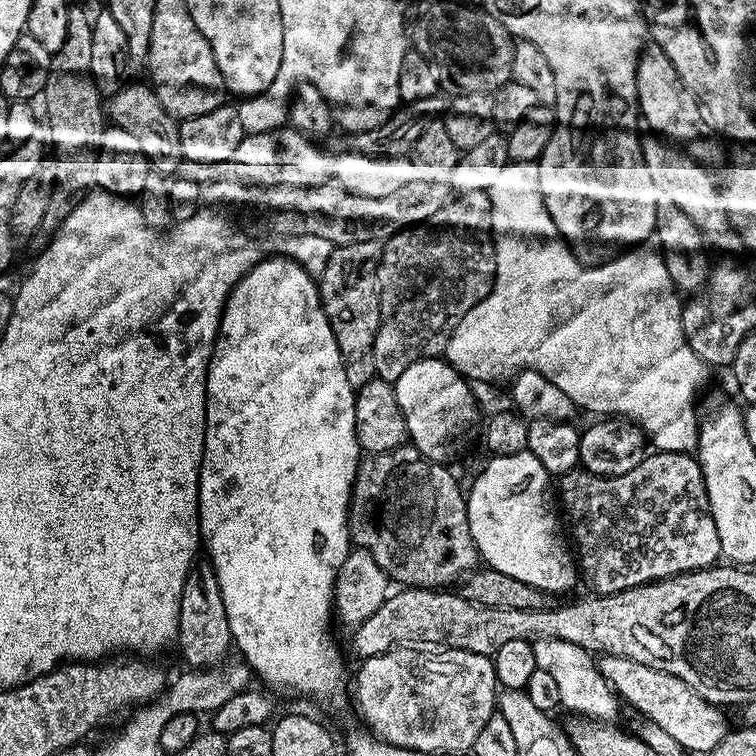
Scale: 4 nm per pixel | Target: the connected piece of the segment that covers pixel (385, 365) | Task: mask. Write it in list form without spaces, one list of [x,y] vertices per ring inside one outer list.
[[[470,190],[453,195],[447,204],[438,210],[429,220],[423,224],[416,224],[412,228],[406,228],[403,232],[395,232],[389,240],[383,241],[380,249],[380,265],[376,268],[376,286],[380,289],[380,332],[374,338],[374,362],[376,363],[376,375],[379,379],[395,382],[414,362],[425,360],[431,356],[439,357],[444,351],[446,342],[450,342],[450,334],[454,334],[454,326],[462,322],[462,314],[473,308],[486,294],[492,292],[494,278],[496,277],[496,241],[492,235],[492,203],[487,192],[482,190]]]

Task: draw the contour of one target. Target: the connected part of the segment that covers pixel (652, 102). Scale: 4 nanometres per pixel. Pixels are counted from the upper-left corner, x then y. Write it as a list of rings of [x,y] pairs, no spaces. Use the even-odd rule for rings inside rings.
[[[652,42],[641,52],[636,62],[636,85],[638,86],[639,115],[649,124],[655,135],[668,142],[675,142],[680,146],[687,146],[686,151],[693,160],[709,162],[720,156],[720,148],[712,140],[696,140],[706,132],[706,117],[701,109],[700,103],[694,98],[691,90],[682,82],[674,62]],[[677,140],[677,141],[676,141]],[[696,140],[692,145],[684,145]]]

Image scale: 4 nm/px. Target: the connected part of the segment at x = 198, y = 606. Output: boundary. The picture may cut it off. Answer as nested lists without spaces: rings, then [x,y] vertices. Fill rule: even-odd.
[[[207,562],[193,564],[186,574],[186,586],[182,586],[180,617],[176,635],[180,652],[189,669],[215,668],[224,663],[233,647],[230,626],[226,618],[226,606],[222,606],[222,590],[218,590],[218,578]]]

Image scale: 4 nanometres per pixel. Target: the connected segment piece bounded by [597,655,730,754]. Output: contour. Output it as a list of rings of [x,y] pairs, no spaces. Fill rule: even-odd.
[[[601,655],[597,659],[597,668],[623,701],[625,699],[639,715],[659,724],[687,753],[707,754],[730,731],[725,711],[719,705],[701,698],[692,687],[672,674],[655,671],[650,666],[621,656]]]

